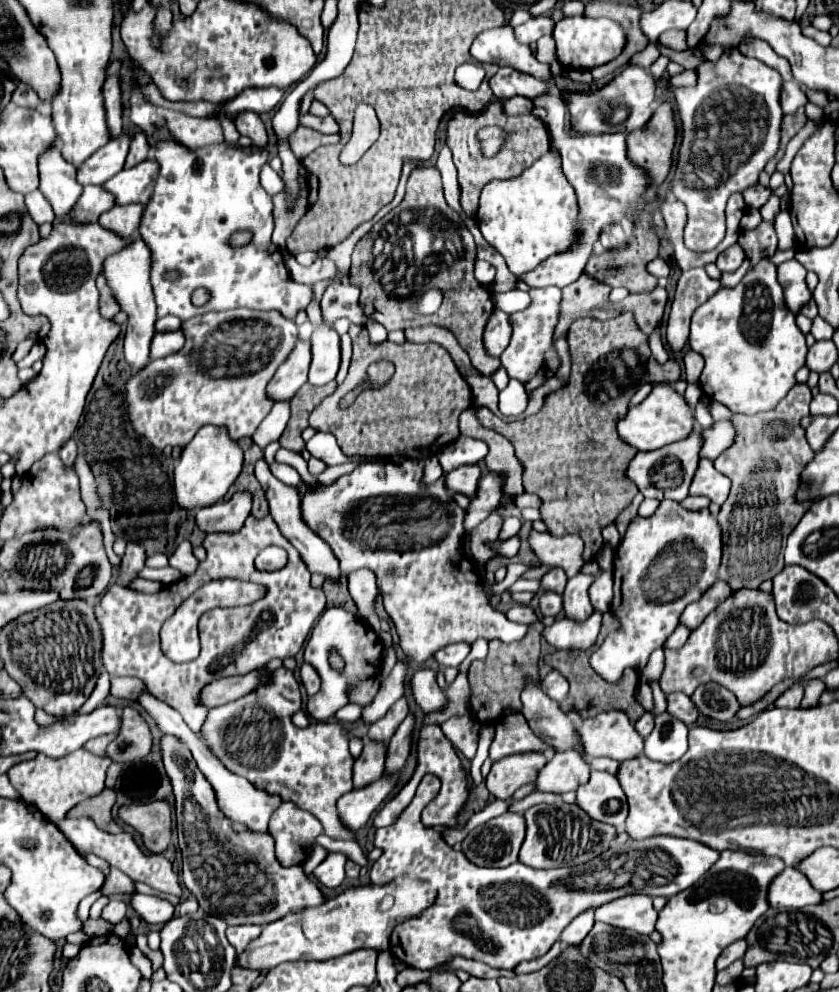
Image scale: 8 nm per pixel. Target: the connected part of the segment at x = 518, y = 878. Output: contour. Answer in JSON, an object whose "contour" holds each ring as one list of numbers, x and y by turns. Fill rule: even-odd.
{"contour":[[425,774,411,804,401,812,395,824,387,828,377,828,373,844,383,850,381,858,373,862,369,876,373,884,387,884,395,882,401,876,421,876,423,880,429,880,437,888,437,898,435,902,425,908,421,914,405,918,399,926,395,926,391,934,391,954,413,968,433,968,441,964,441,960,447,960,455,954,461,954,471,960,485,962,493,968,507,968,513,970,519,962,523,960,533,960,549,952,549,948,555,944,559,934,569,926,573,918,577,918,581,912,599,908,615,898,627,896,627,894,649,894,649,896,665,896,671,898,673,894,679,894,681,890,693,886,713,862,717,862,719,852,701,844,693,842,689,838,677,838,677,836,653,836,645,840,629,840,623,846,613,844,609,850,593,858,593,862,587,862,585,866,573,866,573,868,549,868,549,870,535,870,529,868,521,862,515,862,513,866,507,868,481,868,475,866,465,858,463,852,453,850,439,832,429,830,427,826,421,824,421,810,437,796,439,790,439,778,433,774],[657,848,659,852,665,852,669,856,669,870,665,866,659,866,659,858,651,856,647,850]]}

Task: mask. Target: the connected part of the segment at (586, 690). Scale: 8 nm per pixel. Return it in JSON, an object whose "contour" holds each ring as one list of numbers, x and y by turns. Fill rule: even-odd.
{"contour":[[575,650,571,652,571,696,569,696,569,708,577,712,579,718,591,718,597,716,599,712,605,710,621,710,629,716,631,722,637,722,637,718,641,718,645,714,643,706,637,702,635,692,637,692,637,670,629,668,627,674,623,674,623,678,617,684,609,684,607,680,603,680,589,664,589,656,591,650]]}

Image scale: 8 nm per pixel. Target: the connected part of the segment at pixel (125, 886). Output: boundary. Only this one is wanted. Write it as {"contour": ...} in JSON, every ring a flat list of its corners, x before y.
{"contour":[[109,866,109,874,101,886,103,896,129,896,135,892,135,882,129,880,121,870]]}

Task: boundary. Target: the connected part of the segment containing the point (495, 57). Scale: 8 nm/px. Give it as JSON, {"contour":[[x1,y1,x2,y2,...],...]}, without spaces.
{"contour":[[511,26,481,32,471,46,471,56,481,64,513,66,515,70,531,74,543,82,551,80,549,64,537,62,529,46,515,38]]}

